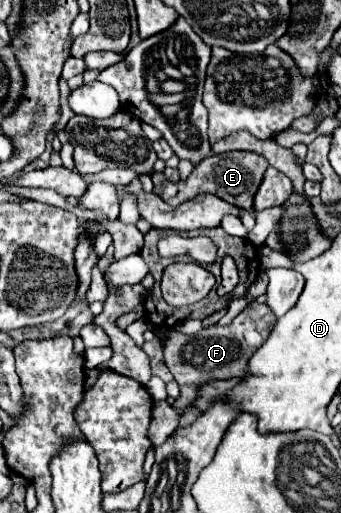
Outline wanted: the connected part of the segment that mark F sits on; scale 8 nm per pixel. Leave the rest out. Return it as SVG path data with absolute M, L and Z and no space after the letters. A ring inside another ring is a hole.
M252 303L228 327L214 325L198 335L184 335L174 329L168 331L168 339L164 341L162 349L164 349L164 361L170 369L170 373L174 375L176 383L180 385L180 397L174 403L176 409L184 411L184 415L180 417L180 425L192 423L192 419L198 419L202 415L190 407L190 401L196 397L198 387L208 383L214 375L230 375L230 377L244 375L248 359L268 339L268 335L270 335L268 327L274 321L276 321L276 317L266 305Z

